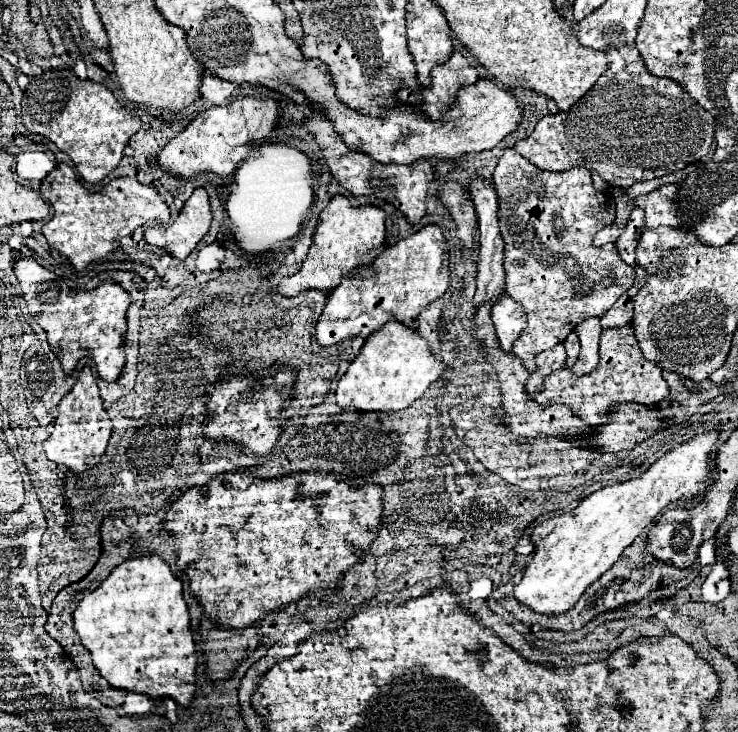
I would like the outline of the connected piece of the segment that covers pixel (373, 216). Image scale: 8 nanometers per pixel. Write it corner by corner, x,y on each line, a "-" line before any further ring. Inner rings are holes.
334,195
320,213
320,221
312,235
312,245
302,269
292,277
282,279
278,289
284,295
298,295
302,289
332,291
340,283
342,275
354,271
360,265
370,265
380,255
384,249
384,237
386,213
378,205
352,207
346,195

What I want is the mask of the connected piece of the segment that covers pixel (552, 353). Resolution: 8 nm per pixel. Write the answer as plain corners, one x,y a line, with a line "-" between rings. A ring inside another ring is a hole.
559,343
553,348
539,353
535,358
538,367
536,367
536,371
530,373
530,377
528,377
526,393
528,393
528,395
536,393
536,389
540,389
540,381
542,381
548,373
552,373
552,371
556,371
556,369
562,369
562,367
564,367
564,361
566,361
566,350
563,343

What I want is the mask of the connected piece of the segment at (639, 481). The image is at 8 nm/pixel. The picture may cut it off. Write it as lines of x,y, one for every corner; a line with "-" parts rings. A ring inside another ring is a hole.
720,429
702,431
676,445
642,475
624,483
606,485
584,497
576,509
548,517
542,525
536,525
532,531
536,551
524,569
522,581
514,587
514,597
538,613
564,613
572,609
584,589
618,561
620,553
668,503
702,495
714,483
716,471
710,469
710,453
718,435

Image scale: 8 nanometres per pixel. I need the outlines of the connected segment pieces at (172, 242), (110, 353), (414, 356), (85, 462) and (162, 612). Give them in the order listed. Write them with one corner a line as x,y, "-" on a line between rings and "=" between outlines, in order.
198,187
184,203
180,215
172,225
146,227
144,239
150,245
170,251
178,259
186,259
196,243
208,233
212,223
210,197
204,187
=
20,257
14,261
14,273
22,285
22,295
26,299
28,311
32,319
48,333
48,343
56,357
62,363
62,369
70,375
84,355
94,359
98,375
104,381
116,381
120,375
120,369
124,365
124,335
126,335
126,309
130,305
128,291
116,283
116,281
104,281
96,289
68,289
68,285
62,279
56,279
56,275
44,267
40,267
32,257
=
392,319
366,339
360,355
338,379
336,403
340,407
352,407
358,411
406,409
412,401
422,397
430,383
434,383
442,373
444,363
434,357
428,341
420,337
416,329
406,327
398,319
=
86,365
82,369
76,385
62,397
62,401
58,405
58,417
54,421
54,431
44,441
46,457
52,459
54,463
66,465
74,473
86,471
100,461
102,453
106,451
110,433
112,433
112,421
102,407
102,399
98,395
96,379
94,379
90,367
=
156,555
126,559
100,583
98,589
86,593
74,611
74,625
82,645
90,651
94,667
116,689
146,693
150,697
172,697
180,705
188,705
194,697
196,647
190,633
190,615
182,597
182,581
172,575
168,563

